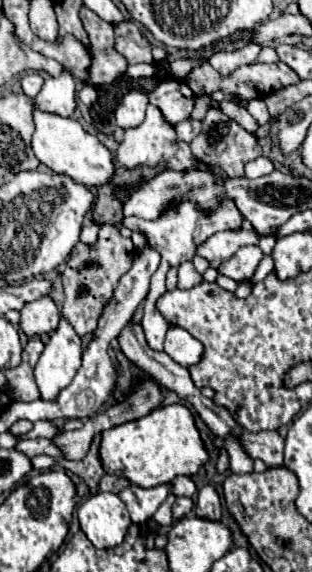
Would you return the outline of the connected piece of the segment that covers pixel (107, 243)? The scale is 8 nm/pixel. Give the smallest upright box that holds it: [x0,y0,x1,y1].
[61,224,135,336]

